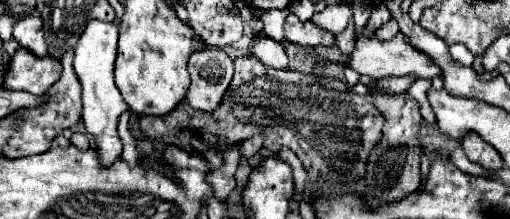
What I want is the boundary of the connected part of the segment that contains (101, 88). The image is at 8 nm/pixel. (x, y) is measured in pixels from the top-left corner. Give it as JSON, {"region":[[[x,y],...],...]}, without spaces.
{"region":[[[90,20],[78,38],[76,56],[74,56],[74,70],[82,84],[82,106],[84,106],[82,120],[86,130],[94,136],[94,148],[100,152],[102,164],[112,164],[122,154],[122,142],[116,134],[116,124],[120,114],[128,110],[118,86],[114,84],[116,42],[118,42],[118,28],[112,22]]]}

